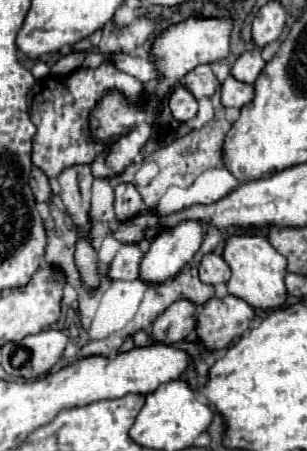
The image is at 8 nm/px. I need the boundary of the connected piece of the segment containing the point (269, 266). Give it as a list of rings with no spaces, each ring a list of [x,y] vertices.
[[[241,234],[241,236],[233,236],[227,240],[225,250],[223,250],[223,258],[231,268],[231,278],[227,282],[227,290],[229,294],[245,300],[251,308],[281,308],[287,300],[287,288],[285,288],[285,268],[287,268],[287,260],[285,256],[281,256],[265,236],[257,236],[257,234]]]

